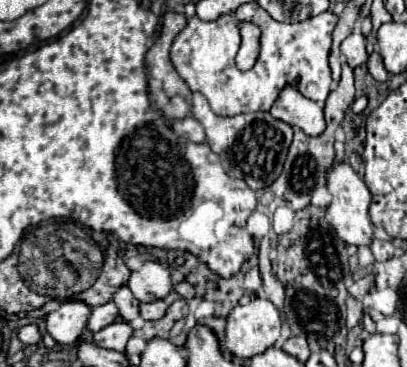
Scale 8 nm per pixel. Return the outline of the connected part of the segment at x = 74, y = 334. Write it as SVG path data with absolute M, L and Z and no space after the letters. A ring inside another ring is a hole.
M65 300L61 306L45 316L45 328L59 344L73 344L79 340L91 308L81 300Z

